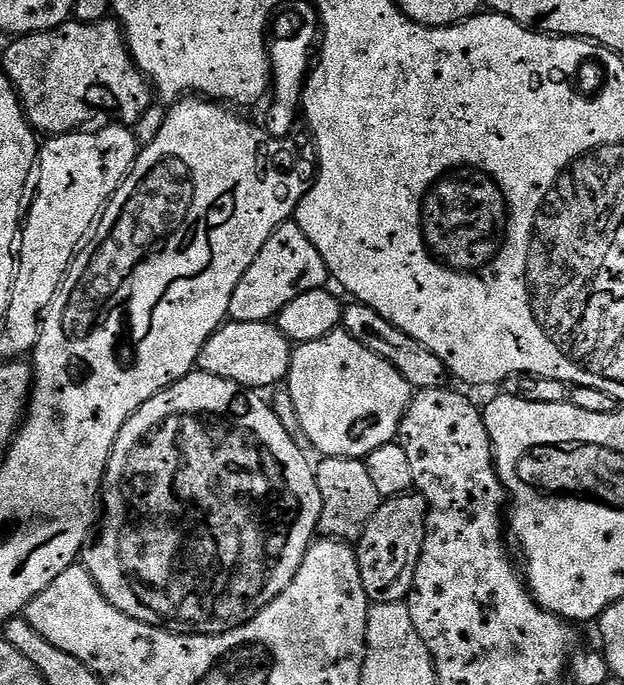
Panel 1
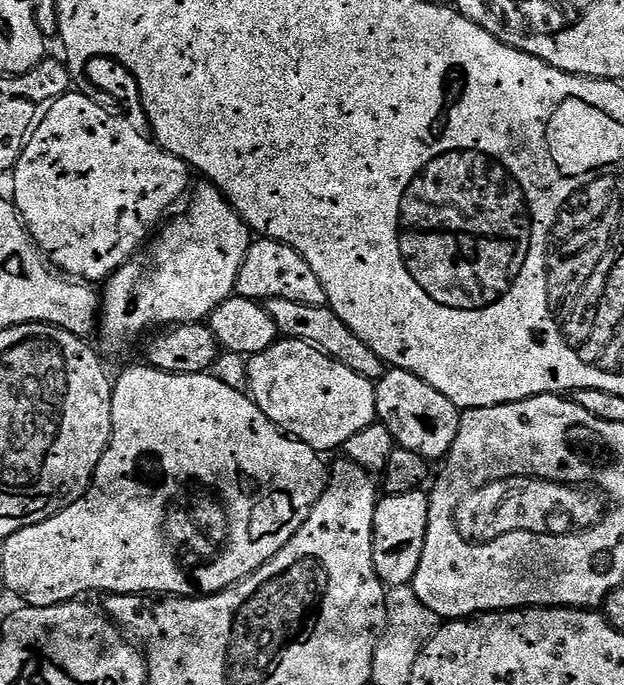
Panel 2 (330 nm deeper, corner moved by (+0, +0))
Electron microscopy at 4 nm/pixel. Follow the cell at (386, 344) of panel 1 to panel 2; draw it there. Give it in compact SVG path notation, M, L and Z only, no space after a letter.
M286 298L267 301L266 307L270 318L274 318L277 333L281 337L306 342L322 350L330 358L342 362L342 366L350 366L350 370L362 374L362 378L367 380L375 382L384 377L384 360L378 358L378 354L374 354L374 350L370 350L370 346L366 346L366 342L362 342L362 338L358 338L358 334L354 334L354 330L350 330L350 326L346 326L346 322L342 322L342 318L338 318L332 308L306 306L302 302L290 302Z

